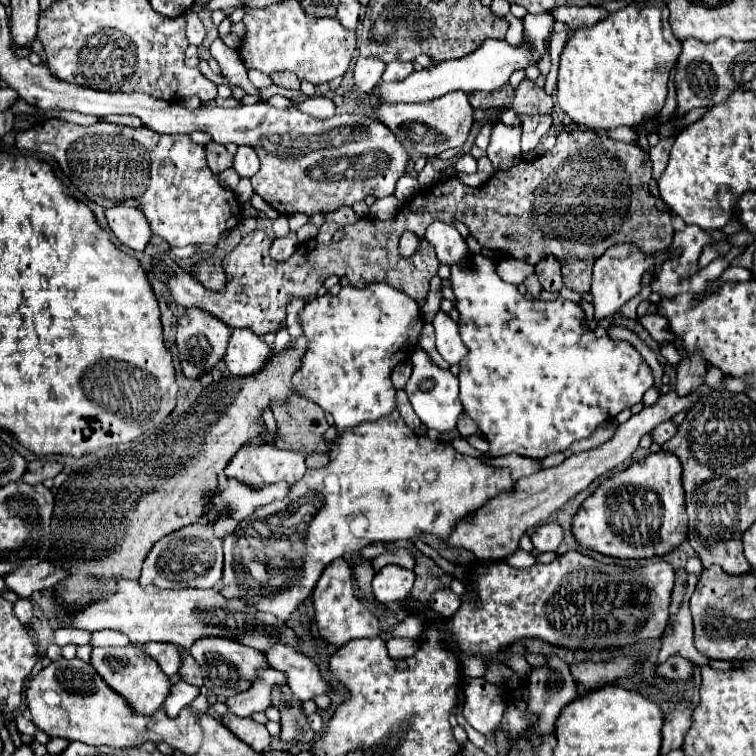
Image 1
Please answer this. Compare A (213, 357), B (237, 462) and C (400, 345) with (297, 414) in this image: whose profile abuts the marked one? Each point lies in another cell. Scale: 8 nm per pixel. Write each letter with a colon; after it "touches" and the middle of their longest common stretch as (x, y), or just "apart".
A: apart
B: touches (288, 448)
C: touches (312, 401)

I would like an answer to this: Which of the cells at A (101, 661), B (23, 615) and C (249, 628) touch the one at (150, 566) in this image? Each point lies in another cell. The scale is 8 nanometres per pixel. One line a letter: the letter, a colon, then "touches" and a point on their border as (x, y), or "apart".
A: apart
B: apart
C: touches (174, 588)

